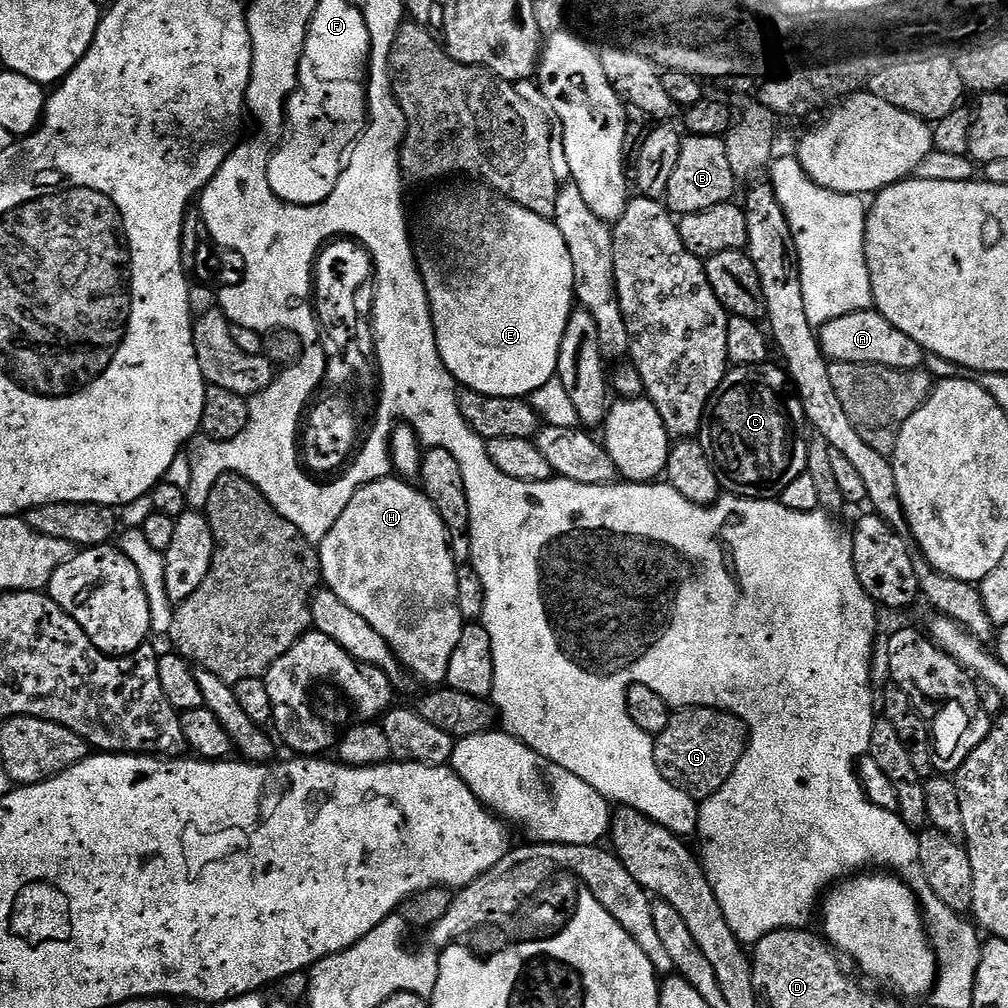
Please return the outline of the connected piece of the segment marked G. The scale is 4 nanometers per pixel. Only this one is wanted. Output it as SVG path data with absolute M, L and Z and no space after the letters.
M681 708L673 711L670 726L655 737L656 766L666 780L687 790L693 797L712 796L734 774L746 747L743 731L728 732L729 713L718 708Z

